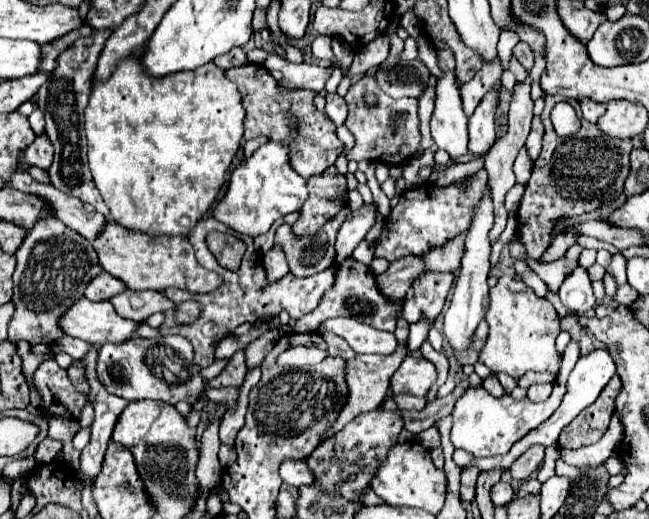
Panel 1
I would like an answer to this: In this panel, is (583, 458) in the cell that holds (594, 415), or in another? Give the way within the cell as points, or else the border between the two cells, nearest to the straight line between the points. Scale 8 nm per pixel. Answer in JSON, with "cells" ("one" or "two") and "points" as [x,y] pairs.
{"cells":"two","points":[[562,449],[576,450],[582,447],[587,447],[596,444],[605,435],[605,432],[607,432],[607,430],[609,429],[614,413]]}

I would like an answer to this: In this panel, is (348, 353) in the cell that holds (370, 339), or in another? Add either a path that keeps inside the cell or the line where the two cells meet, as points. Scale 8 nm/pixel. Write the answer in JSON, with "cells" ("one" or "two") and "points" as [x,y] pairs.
{"cells":"two","points":[[319,329],[334,332],[337,336],[345,339],[357,355]]}

